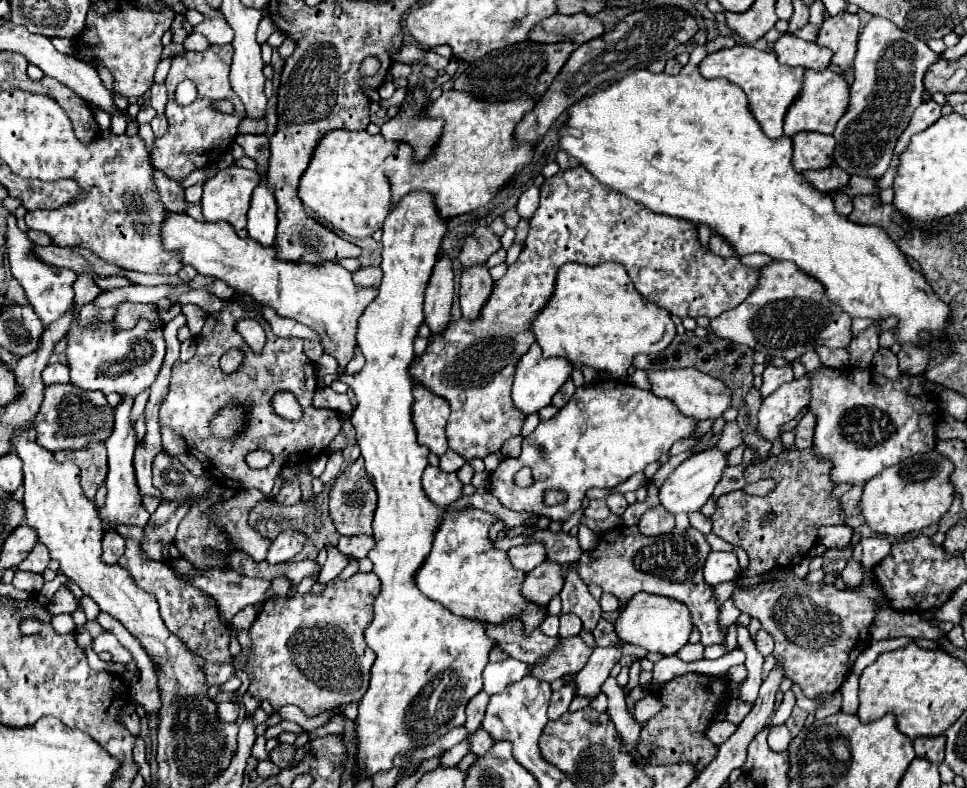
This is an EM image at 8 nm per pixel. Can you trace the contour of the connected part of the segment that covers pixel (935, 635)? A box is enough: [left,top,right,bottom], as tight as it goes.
[870,609,946,641]

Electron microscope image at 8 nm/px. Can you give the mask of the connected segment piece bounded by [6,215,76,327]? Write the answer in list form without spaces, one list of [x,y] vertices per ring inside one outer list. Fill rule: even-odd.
[[[8,217],[8,233],[6,233],[6,243],[8,243],[8,261],[10,261],[10,271],[14,279],[22,285],[26,291],[28,301],[32,303],[34,311],[40,315],[44,327],[52,325],[58,321],[66,311],[72,309],[74,305],[74,291],[72,283],[76,281],[76,273],[70,269],[58,269],[58,267],[48,267],[46,263],[40,263],[32,255],[32,241],[16,227],[16,217]]]

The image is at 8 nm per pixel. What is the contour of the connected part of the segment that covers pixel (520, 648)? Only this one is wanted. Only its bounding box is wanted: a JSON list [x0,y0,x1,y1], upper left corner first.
[486,615,558,665]

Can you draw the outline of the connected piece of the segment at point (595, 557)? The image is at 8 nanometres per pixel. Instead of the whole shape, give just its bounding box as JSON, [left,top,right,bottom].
[562,525,726,645]

